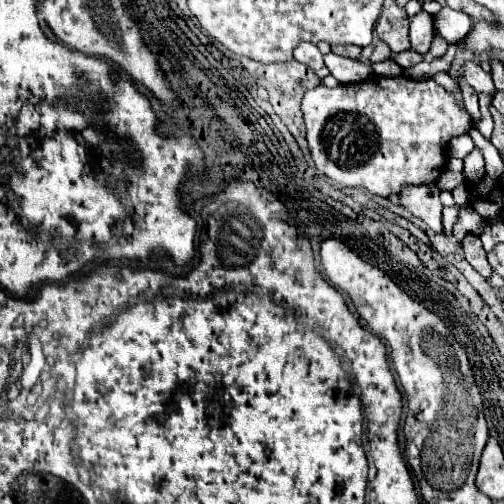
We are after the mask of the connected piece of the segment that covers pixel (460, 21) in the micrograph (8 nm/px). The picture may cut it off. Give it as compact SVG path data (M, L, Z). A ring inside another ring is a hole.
M444 6L434 16L434 26L436 26L436 34L440 34L448 44L458 44L460 40L464 40L464 36L468 36L472 20L464 12Z

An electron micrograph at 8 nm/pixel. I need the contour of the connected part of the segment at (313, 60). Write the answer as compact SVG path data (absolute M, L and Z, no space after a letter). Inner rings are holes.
M302 42L298 44L298 48L294 50L294 58L306 66L310 66L312 70L320 70L324 66L324 60L322 60L322 54L320 50L316 48L316 44L310 44L310 42Z

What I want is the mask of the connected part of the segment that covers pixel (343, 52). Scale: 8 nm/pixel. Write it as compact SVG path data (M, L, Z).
M332 46L332 52L338 56L346 56L346 58L360 58L362 48L360 46Z

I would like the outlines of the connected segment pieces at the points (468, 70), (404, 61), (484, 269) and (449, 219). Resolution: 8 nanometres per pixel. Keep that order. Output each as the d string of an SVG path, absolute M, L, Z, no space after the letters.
M466 62L466 64L462 66L462 70L464 70L464 74L462 74L464 80L466 80L478 94L488 94L488 96L494 98L496 88L494 88L492 76L490 76L488 72L484 72L484 70L480 68L480 64L476 64L476 62Z
M406 50L406 52L400 52L400 54L392 54L392 60L394 60L396 64L400 64L402 68L410 68L410 66L422 62L424 56L418 54L418 52L414 52L414 50Z
M466 234L466 238L462 240L462 248L464 248L464 254L466 254L466 260L470 262L470 266L480 272L484 278L490 278L492 274L492 268L486 260L486 252L482 248L482 242L476 234Z
M450 206L450 208L444 208L444 210L442 210L444 233L449 234L449 232L451 232L454 223L458 220L458 212L460 212L458 206Z

